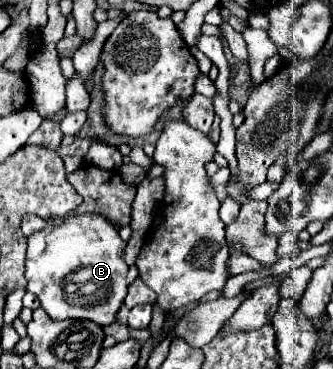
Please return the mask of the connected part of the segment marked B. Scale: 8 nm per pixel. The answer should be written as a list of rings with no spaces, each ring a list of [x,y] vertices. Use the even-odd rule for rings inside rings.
[[[97,214],[69,216],[59,226],[47,226],[29,236],[25,278],[51,320],[91,320],[99,326],[115,322],[127,296],[125,242],[117,228]]]

